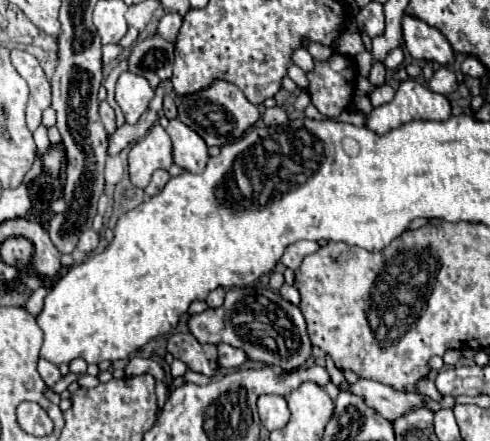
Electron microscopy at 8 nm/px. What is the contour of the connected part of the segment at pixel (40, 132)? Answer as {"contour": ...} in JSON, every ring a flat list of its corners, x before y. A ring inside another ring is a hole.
{"contour":[[41,123,39,127,37,127,37,131,33,133,33,139,35,139,35,145,39,147,39,153,45,153,47,149,49,149,49,137,47,137,47,127]]}

